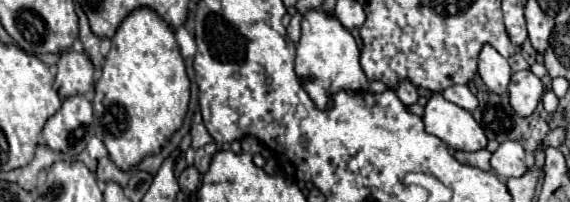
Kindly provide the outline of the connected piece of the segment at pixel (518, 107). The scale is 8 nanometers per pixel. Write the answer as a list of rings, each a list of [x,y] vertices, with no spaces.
[[[529,69],[513,73],[509,83],[509,97],[511,97],[511,107],[521,117],[527,117],[535,111],[541,95],[543,95],[543,83],[537,75],[533,75]]]

